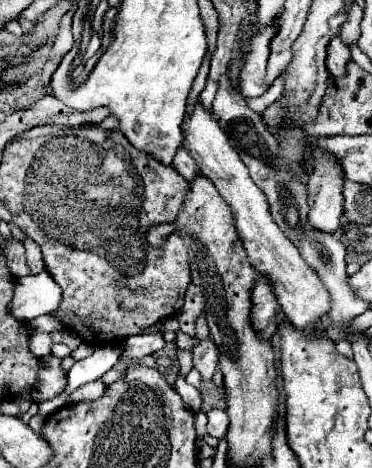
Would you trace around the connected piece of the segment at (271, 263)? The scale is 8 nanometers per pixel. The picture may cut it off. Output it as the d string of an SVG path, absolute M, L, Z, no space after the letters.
M200 102L196 104L196 108L188 120L184 144L190 150L192 158L196 160L200 172L208 180L212 180L212 184L216 186L220 196L230 204L234 222L236 222L236 230L242 238L246 254L248 254L250 262L258 268L258 272L266 274L274 282L272 284L274 294L276 294L280 308L282 308L284 316L288 318L288 322L294 328L304 330L306 326L312 326L312 324L318 324L320 320L324 320L330 312L330 292L326 290L326 286L322 284L318 274L314 274L314 270L310 270L310 266L306 266L306 262L298 254L296 246L276 226L276 222L270 216L266 196L248 176L244 162L238 158L238 154L230 146L226 134L218 126L218 120L208 110L204 110L200 106Z

